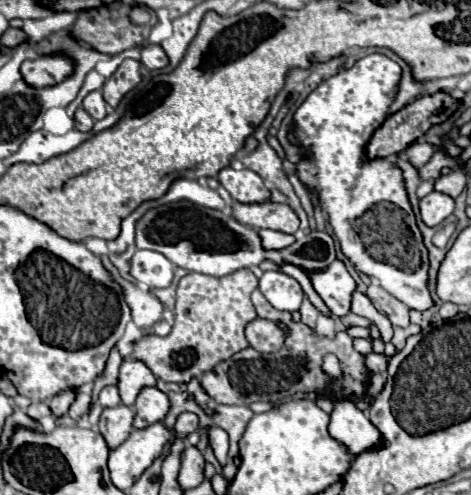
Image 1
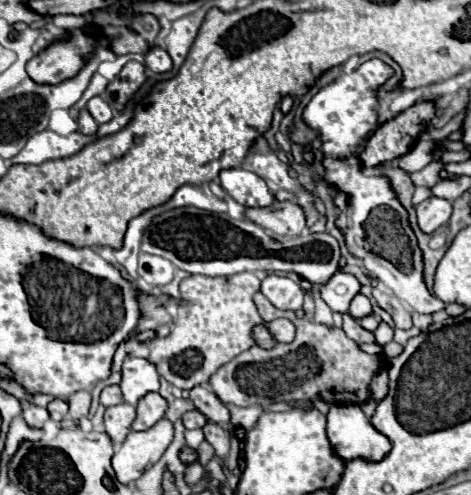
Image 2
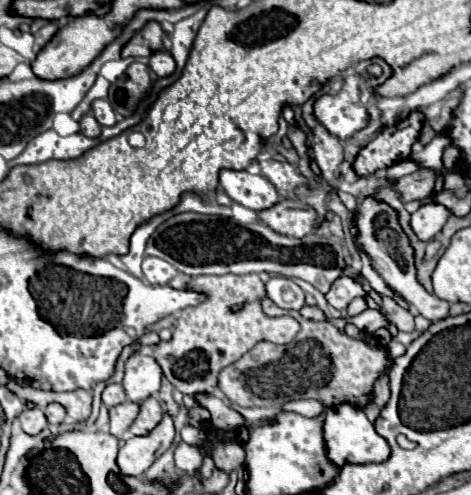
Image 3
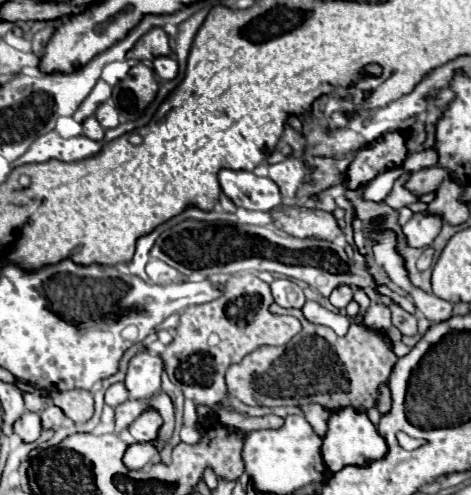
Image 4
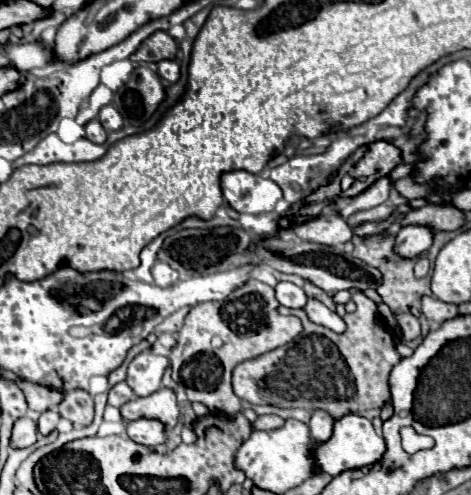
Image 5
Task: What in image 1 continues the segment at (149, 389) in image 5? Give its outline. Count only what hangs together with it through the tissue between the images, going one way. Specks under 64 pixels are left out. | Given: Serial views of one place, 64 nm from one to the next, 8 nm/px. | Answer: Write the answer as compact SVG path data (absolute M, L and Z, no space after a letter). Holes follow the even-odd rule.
M126 358L120 366L120 376L118 376L118 390L120 390L122 404L132 408L138 392L144 386L156 386L154 374L150 372L150 368L146 364Z

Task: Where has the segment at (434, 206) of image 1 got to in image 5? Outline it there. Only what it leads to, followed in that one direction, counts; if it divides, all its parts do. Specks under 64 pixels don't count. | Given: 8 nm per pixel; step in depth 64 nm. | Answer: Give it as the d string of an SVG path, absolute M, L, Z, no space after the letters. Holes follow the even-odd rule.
M408 224L398 232L396 238L396 252L404 258L414 258L426 252L432 244L434 230L422 224Z

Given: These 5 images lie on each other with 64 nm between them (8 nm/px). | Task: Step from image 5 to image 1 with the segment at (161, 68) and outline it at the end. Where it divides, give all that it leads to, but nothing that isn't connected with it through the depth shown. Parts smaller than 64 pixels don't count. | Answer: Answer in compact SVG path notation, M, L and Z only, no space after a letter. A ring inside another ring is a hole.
M144 44L140 64L148 70L160 70L168 64L168 58L164 56L164 50L158 44Z

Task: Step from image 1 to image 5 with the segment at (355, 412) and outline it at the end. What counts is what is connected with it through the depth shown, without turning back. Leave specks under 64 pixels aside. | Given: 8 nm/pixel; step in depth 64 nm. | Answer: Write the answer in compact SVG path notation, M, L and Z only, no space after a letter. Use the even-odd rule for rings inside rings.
M344 414L342 418L334 420L334 430L330 440L322 442L316 450L316 460L318 466L322 468L322 472L330 474L330 476L338 476L340 472L348 470L348 468L362 468L368 464L378 462L386 452L386 442L382 436L376 434L372 422L360 414Z

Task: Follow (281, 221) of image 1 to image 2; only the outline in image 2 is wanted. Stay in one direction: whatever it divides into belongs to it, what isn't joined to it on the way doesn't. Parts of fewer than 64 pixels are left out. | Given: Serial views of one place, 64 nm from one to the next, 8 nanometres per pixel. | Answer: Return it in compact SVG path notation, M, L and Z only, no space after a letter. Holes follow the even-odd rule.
M274 202L266 208L246 208L244 218L268 228L276 236L298 236L306 228L304 212L294 202Z

